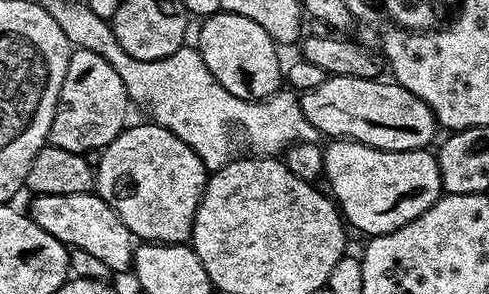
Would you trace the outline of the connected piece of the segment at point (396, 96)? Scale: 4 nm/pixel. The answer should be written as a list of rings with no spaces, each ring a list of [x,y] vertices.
[[[326,77],[319,88],[311,88],[300,95],[301,111],[318,135],[330,134],[330,139],[352,138],[371,148],[380,150],[423,150],[430,144],[433,133],[439,130],[439,123],[434,118],[431,108],[411,92],[407,92],[392,80],[374,80],[372,78],[335,78]]]

